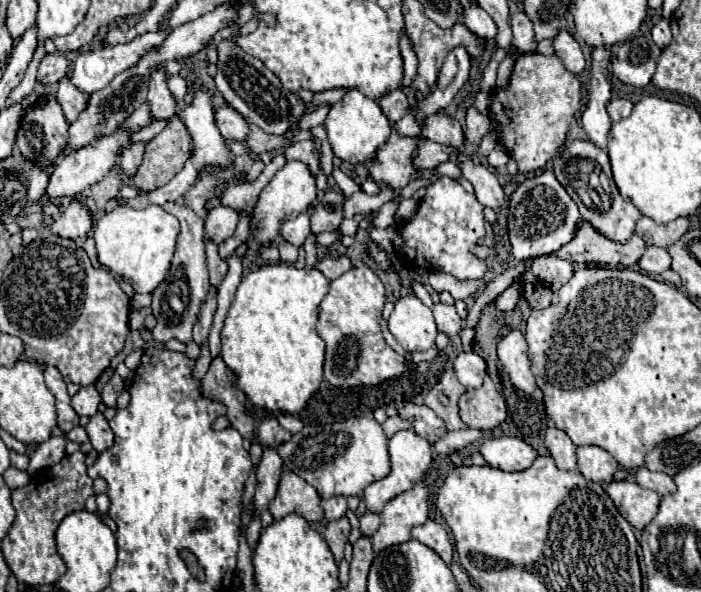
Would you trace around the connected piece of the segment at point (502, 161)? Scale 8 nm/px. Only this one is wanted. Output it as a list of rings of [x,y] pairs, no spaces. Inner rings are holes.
[[[496,145],[494,151],[488,155],[488,165],[492,165],[492,167],[498,169],[498,167],[504,167],[508,163],[508,159],[510,159],[510,155],[506,153],[504,145]]]

